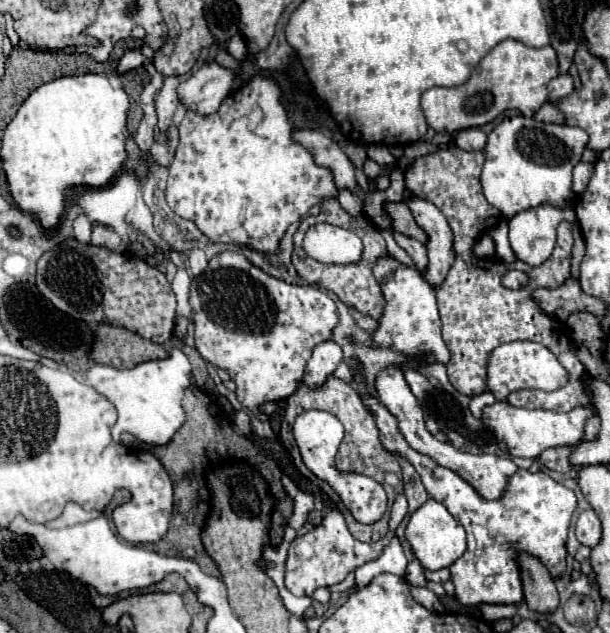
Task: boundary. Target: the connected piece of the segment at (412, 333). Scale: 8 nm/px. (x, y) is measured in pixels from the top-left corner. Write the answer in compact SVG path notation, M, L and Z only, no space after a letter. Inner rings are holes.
M391 255L375 261L373 275L375 279L383 279L381 289L385 297L383 315L379 317L377 327L371 333L373 347L393 349L403 355L413 355L413 351L431 353L439 363L447 363L451 353L441 337L441 319L435 303L435 289L427 283L427 279L415 267L407 267Z

